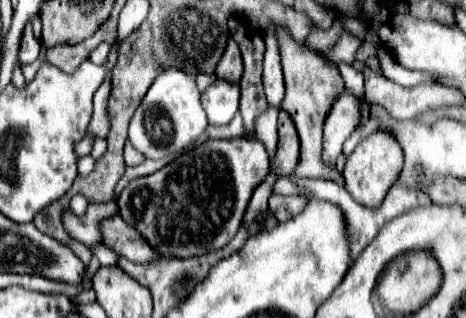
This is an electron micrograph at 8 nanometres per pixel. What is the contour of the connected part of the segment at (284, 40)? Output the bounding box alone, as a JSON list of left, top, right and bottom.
[276,25,344,183]

